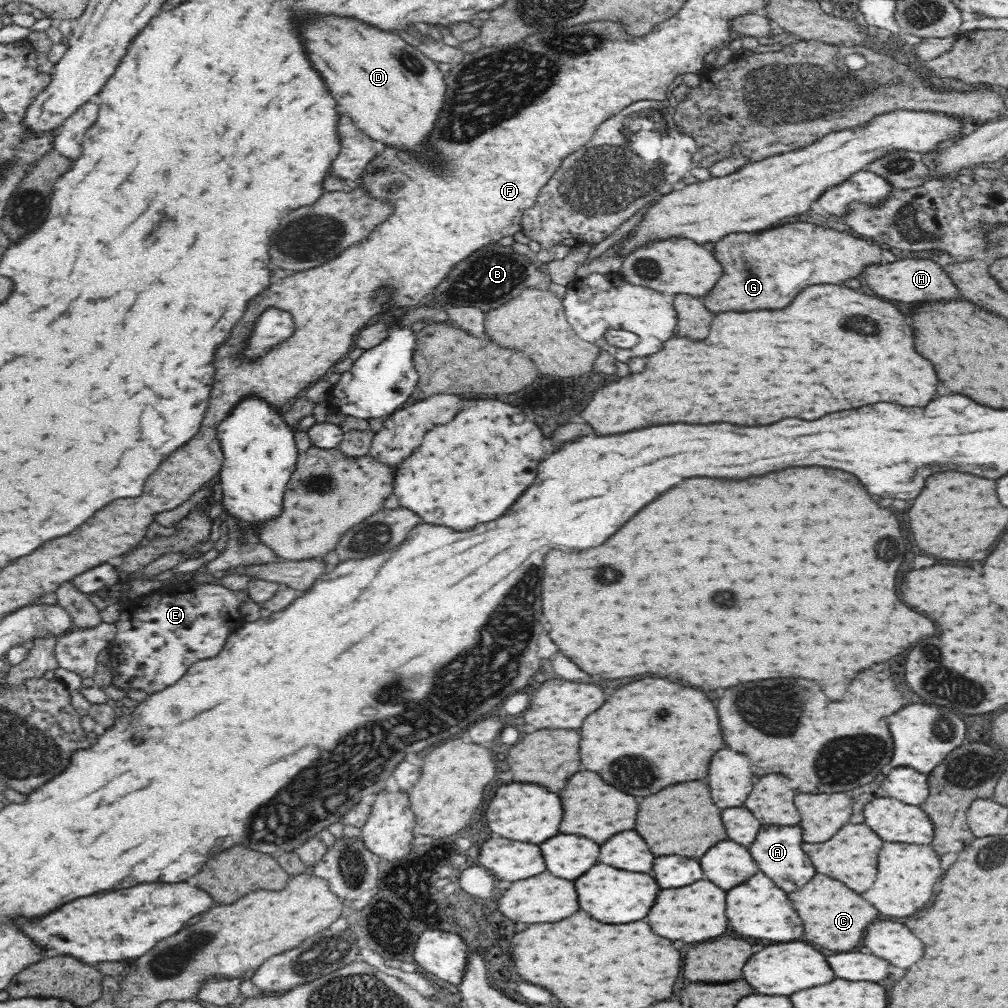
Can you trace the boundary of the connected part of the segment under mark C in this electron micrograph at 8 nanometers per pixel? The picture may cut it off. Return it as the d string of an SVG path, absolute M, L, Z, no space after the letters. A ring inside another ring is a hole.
M814 876L808 884L804 884L800 890L788 894L794 910L800 914L804 924L804 940L810 944L816 944L820 948L832 950L832 952L850 952L854 946L860 944L864 930L872 924L872 920L878 916L874 912L874 906L868 904L862 896L846 888L842 882L832 880L828 876Z

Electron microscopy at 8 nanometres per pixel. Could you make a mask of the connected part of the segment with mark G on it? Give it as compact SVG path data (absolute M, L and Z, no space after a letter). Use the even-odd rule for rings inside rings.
M796 222L786 226L776 226L760 234L734 234L722 242L714 244L714 256L724 266L724 276L718 286L714 286L704 298L710 312L750 312L750 310L782 310L786 308L804 288L812 284L842 284L864 274L864 268L881 264L882 249L865 238L850 236L810 222Z

